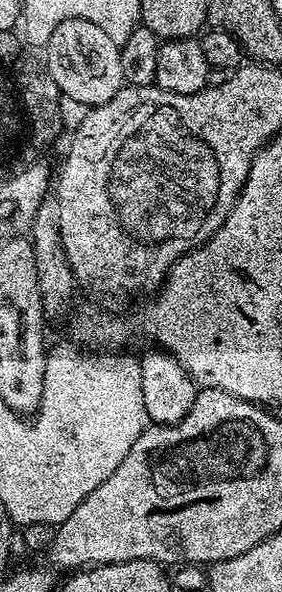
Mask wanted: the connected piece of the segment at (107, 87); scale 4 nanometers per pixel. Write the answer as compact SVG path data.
M66 17L55 27L44 46L44 69L65 96L88 107L103 105L111 101L124 87L119 48L108 39L108 35L104 35L104 31L100 31L100 27L96 27L96 23L83 17Z

